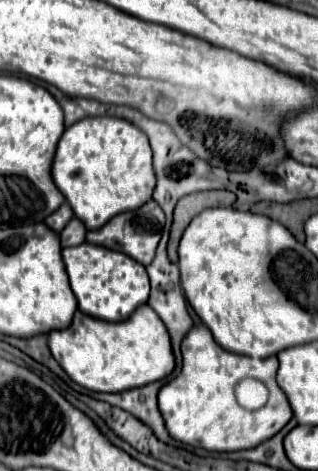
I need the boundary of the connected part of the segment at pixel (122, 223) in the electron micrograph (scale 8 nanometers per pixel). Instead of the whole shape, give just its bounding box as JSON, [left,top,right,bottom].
[86,201,164,265]

